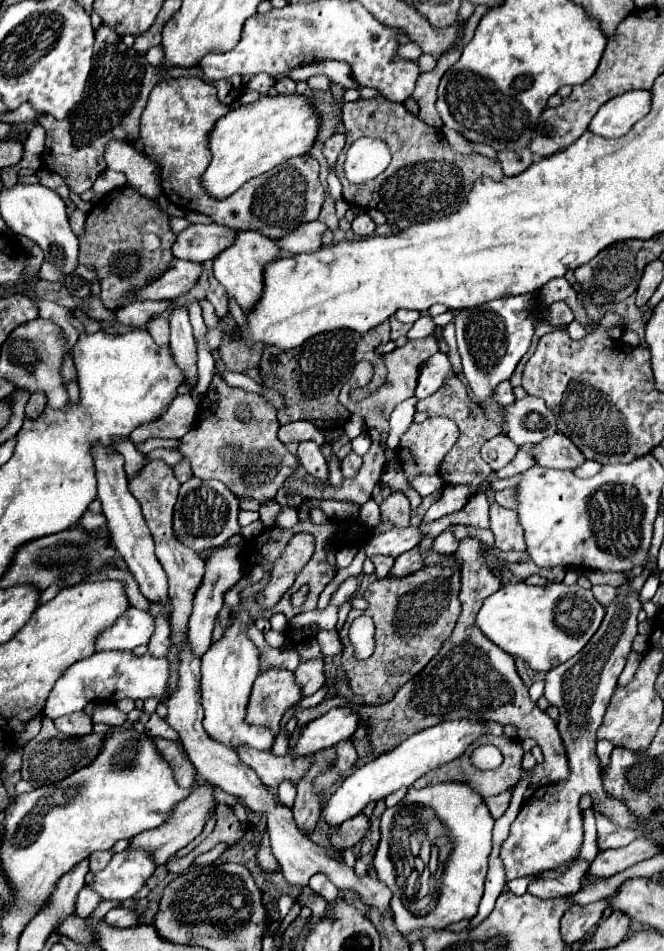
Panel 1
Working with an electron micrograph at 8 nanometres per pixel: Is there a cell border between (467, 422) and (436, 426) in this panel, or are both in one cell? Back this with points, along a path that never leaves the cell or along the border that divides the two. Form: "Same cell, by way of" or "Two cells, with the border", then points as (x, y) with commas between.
Two cells, with the border (430, 416), (447, 417), (454, 421), (459, 429), (459, 439), (444, 457), (438, 474)

